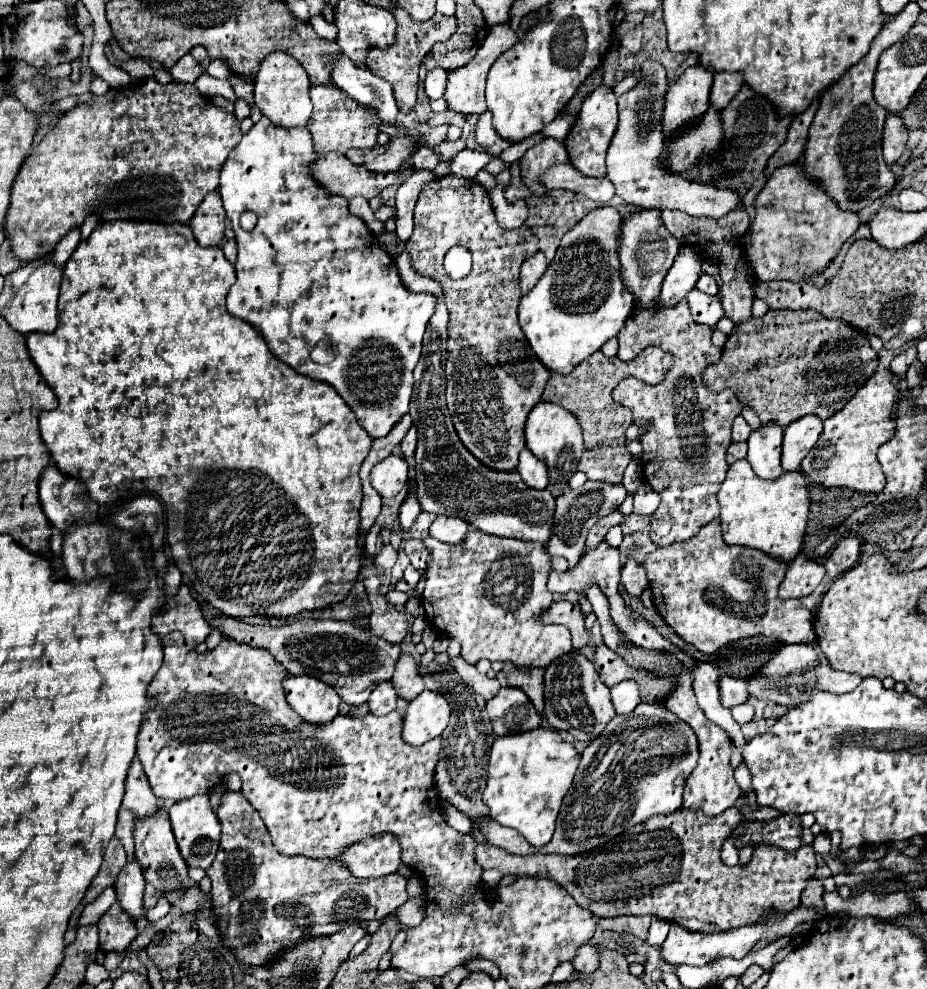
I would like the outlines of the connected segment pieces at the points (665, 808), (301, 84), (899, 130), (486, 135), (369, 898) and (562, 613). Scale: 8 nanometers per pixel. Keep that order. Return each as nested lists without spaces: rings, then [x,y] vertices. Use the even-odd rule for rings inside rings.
[[[639,704],[629,716],[617,714],[607,728],[597,736],[581,754],[581,764],[577,768],[571,790],[563,800],[559,812],[557,830],[551,842],[543,848],[531,846],[519,832],[505,828],[489,816],[479,818],[477,826],[485,834],[487,842],[499,846],[511,854],[581,854],[597,844],[607,842],[619,832],[641,824],[643,820],[659,814],[673,814],[683,806],[683,786],[687,776],[693,772],[699,760],[697,736],[689,724],[683,724],[671,710],[663,704]],[[613,742],[621,742],[621,760],[615,756],[605,756]],[[637,744],[637,752],[635,752]],[[633,748],[633,750],[629,750]]]
[[[271,54],[261,62],[259,74],[255,78],[255,106],[279,128],[305,128],[311,118],[311,82],[303,66],[289,54]]]
[[[889,114],[883,130],[883,158],[887,164],[893,164],[899,160],[899,156],[905,150],[905,142],[907,142],[907,128],[901,116]]]
[[[489,110],[481,114],[481,118],[479,118],[479,122],[477,122],[477,128],[475,128],[475,134],[477,134],[479,146],[483,146],[483,148],[485,148],[487,152],[491,152],[493,156],[501,154],[505,148],[511,146],[509,140],[503,140],[503,138],[495,132],[495,128],[493,128],[493,124],[491,124],[491,112],[489,112]]]
[[[225,790],[217,816],[223,826],[223,836],[221,836],[217,858],[207,870],[207,876],[211,878],[215,916],[221,922],[221,936],[225,940],[225,946],[235,952],[237,960],[249,966],[265,966],[275,954],[299,942],[301,938],[335,934],[347,924],[361,924],[365,920],[383,920],[383,916],[397,910],[401,904],[409,900],[405,890],[405,878],[399,872],[381,876],[377,882],[371,878],[351,876],[351,872],[347,872],[347,868],[343,868],[343,864],[339,864],[337,858],[323,860],[323,858],[279,854],[271,842],[271,836],[261,816],[239,792]],[[257,940],[267,946],[241,948],[247,944],[257,944]]]
[[[561,600],[561,602],[553,602],[543,616],[539,616],[539,622],[543,624],[561,624],[567,626],[573,638],[573,646],[575,648],[583,648],[589,644],[591,638],[591,630],[585,628],[585,616],[579,608],[579,604]]]

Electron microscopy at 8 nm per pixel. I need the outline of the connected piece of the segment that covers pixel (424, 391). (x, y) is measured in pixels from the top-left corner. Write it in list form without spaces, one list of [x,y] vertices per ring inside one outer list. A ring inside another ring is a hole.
[[[403,264],[403,268],[399,268],[399,276],[409,290],[431,292],[433,296],[437,296],[437,310],[431,316],[431,322],[423,338],[423,356],[415,366],[415,388],[409,408],[413,426],[417,428],[415,480],[421,508],[443,516],[463,518],[485,534],[531,540],[547,546],[547,540],[551,538],[553,532],[553,514],[555,514],[555,498],[551,496],[551,492],[529,488],[521,480],[517,470],[499,472],[487,468],[463,446],[453,428],[451,414],[445,404],[445,360],[447,360],[445,342],[447,342],[449,312],[443,302],[441,286],[435,280],[417,274],[409,264]]]

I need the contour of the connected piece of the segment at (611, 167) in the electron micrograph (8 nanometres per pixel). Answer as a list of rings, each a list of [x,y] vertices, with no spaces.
[[[645,60],[639,84],[619,98],[619,126],[607,150],[607,178],[613,182],[617,194],[633,206],[659,208],[659,210],[683,210],[699,218],[723,218],[737,208],[739,198],[729,188],[713,188],[701,182],[689,182],[675,174],[665,172],[657,158],[663,149],[663,96],[667,92],[665,68],[659,62]]]

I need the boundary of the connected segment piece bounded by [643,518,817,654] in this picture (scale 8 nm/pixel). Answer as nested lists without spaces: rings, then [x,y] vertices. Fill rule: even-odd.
[[[715,518],[687,542],[657,548],[643,562],[653,602],[665,622],[685,642],[703,654],[749,636],[777,636],[787,644],[815,642],[813,614],[799,600],[781,600],[777,588],[787,572],[783,560],[775,560],[757,548],[729,546],[721,536],[721,520]]]

